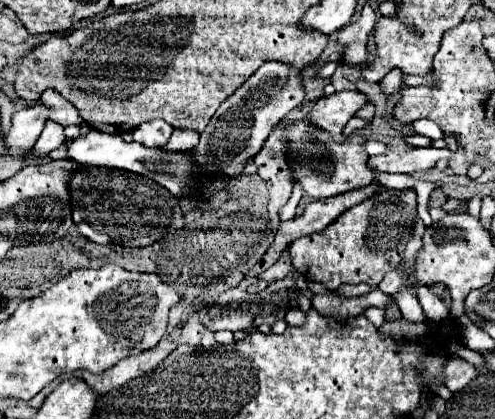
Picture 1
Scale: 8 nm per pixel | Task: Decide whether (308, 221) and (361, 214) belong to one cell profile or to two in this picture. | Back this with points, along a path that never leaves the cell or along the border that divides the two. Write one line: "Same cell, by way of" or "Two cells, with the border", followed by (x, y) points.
Two cells, with the border (292, 244), (300, 237), (321, 233), (324, 229), (328, 228), (328, 225), (331, 225), (340, 217), (342, 213), (363, 203), (378, 192)

